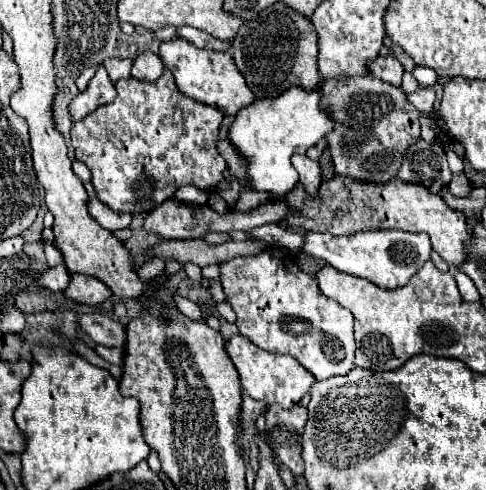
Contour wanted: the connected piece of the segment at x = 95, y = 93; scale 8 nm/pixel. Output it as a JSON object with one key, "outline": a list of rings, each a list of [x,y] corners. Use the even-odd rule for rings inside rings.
{"outline":[[[98,66],[94,78],[90,80],[88,88],[84,92],[80,92],[72,104],[70,104],[70,114],[72,114],[72,122],[78,122],[82,120],[84,116],[88,116],[90,112],[94,112],[98,106],[102,104],[108,104],[116,98],[116,90],[114,90],[114,84],[110,82],[108,78],[108,72],[102,66]]]}

